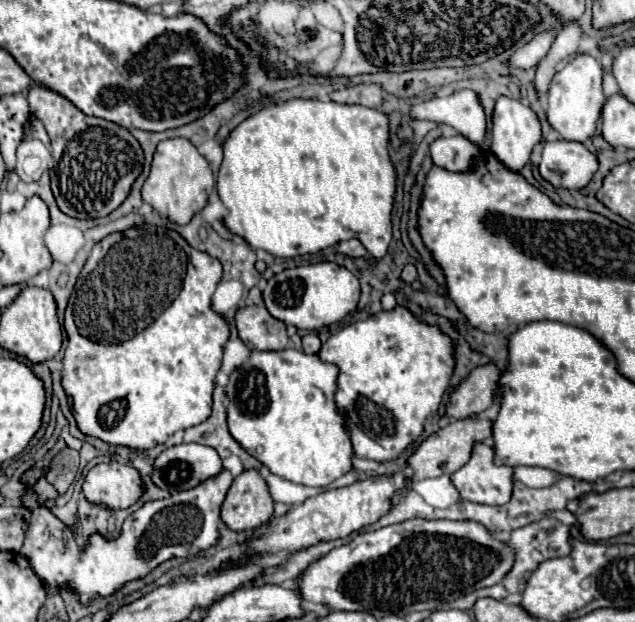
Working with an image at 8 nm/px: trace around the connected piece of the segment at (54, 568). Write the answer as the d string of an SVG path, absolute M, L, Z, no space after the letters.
M222 470L222 474L216 478L210 478L188 492L172 494L166 500L146 502L124 520L118 538L110 540L94 532L90 534L84 548L76 544L74 532L62 520L58 520L48 508L40 506L32 512L20 554L48 586L74 592L80 604L86 606L96 598L108 598L116 594L130 580L148 576L166 560L194 556L200 550L218 544L220 508L232 480L234 476L228 470Z

